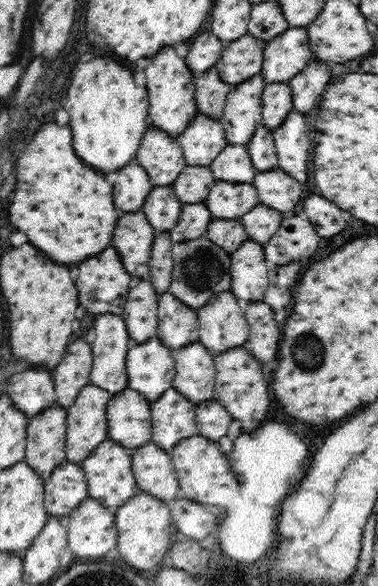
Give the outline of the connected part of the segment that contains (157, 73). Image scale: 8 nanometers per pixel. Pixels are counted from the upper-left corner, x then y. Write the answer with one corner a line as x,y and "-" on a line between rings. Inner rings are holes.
173,46
160,48
159,52
151,57
151,62
145,68
145,74
150,104
148,120
155,127
176,137
187,128
198,113
195,100
196,75
189,69
185,57
179,56

